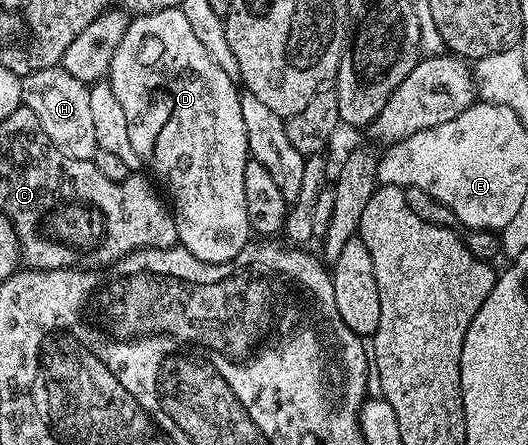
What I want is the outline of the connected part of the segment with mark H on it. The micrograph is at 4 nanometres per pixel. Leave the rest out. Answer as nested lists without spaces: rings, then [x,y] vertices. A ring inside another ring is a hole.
[[[60,66],[38,69],[20,81],[20,102],[29,107],[42,125],[46,137],[66,157],[95,160],[98,150],[94,120],[90,114],[89,84],[83,83]]]

